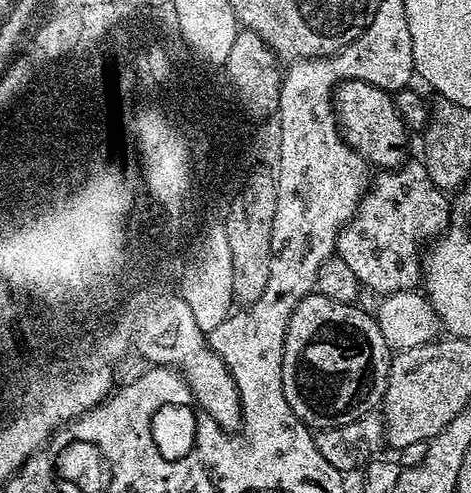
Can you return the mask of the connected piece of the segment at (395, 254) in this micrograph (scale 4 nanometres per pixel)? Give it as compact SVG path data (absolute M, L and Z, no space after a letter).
M420 160L405 161L404 165L397 166L396 169L380 170L377 175L356 206L356 213L352 215L351 222L343 226L340 235L336 237L334 254L335 257L346 260L346 264L350 264L350 269L365 291L373 290L376 296L383 296L399 290L411 290L421 281L420 238L432 240L443 234L448 227L450 198L430 180L424 163Z

